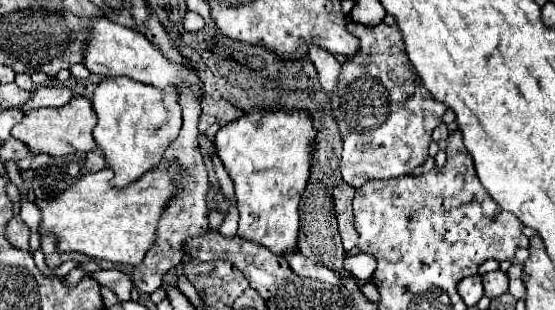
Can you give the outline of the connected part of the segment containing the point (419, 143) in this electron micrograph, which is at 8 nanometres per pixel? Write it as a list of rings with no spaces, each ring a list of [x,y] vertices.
[[[352,21],[346,29],[358,37],[360,47],[354,57],[342,63],[330,105],[344,143],[342,179],[352,187],[360,187],[368,179],[392,179],[420,167],[428,157],[432,131],[442,123],[446,105],[434,101],[418,81],[396,25],[366,27]]]

